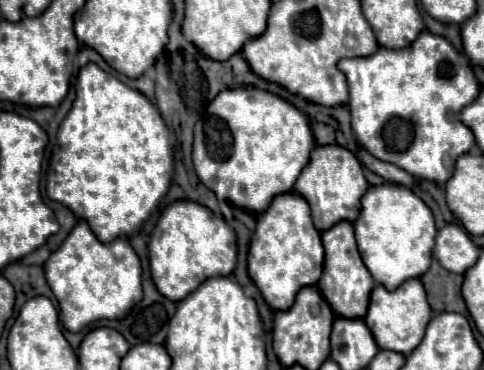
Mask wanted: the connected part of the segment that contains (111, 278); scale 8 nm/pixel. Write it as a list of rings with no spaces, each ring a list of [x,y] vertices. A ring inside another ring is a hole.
[[[78,221],[62,247],[50,255],[44,271],[68,331],[80,331],[98,319],[122,319],[142,301],[142,267],[128,239],[118,237],[112,243],[100,243],[86,221]]]

